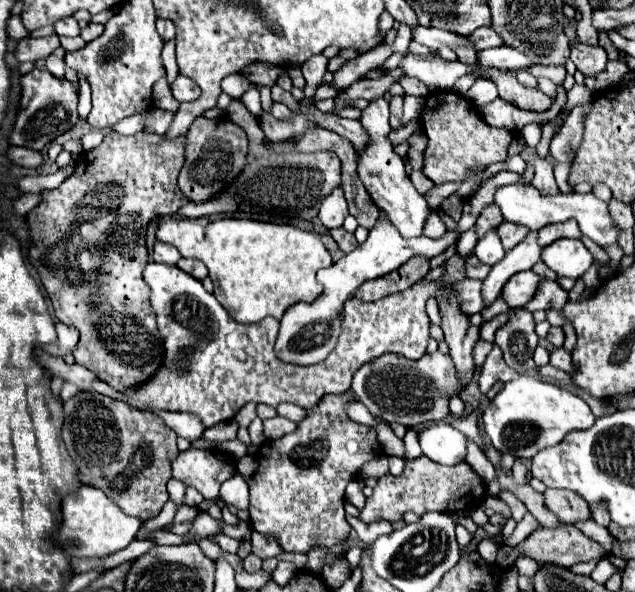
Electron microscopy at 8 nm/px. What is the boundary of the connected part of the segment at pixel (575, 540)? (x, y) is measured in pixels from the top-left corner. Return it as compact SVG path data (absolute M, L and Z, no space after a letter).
M563 526L563 528L537 528L525 542L521 542L517 548L507 548L503 546L497 554L497 562L503 566L503 568L509 568L513 566L515 558L517 556L531 556L533 560L537 560L539 564L555 564L555 566L563 566L563 568L569 568L577 562L589 562L589 560L601 560L607 556L607 552L599 546L599 544L593 544L593 540L589 540L583 532L579 532L575 526Z

